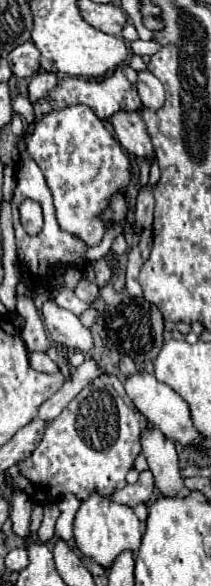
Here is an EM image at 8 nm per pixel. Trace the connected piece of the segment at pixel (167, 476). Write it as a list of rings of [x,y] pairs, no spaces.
[[[149,427],[149,431],[141,439],[141,445],[159,493],[163,497],[177,497],[183,489],[183,475],[179,471],[175,443],[167,439],[161,431]]]

